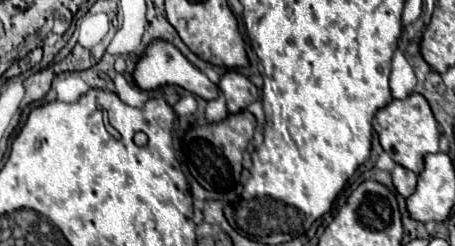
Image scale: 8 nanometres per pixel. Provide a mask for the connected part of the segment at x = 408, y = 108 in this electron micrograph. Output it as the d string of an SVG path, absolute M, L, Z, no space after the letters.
M409 94L403 100L391 100L385 108L377 112L377 122L381 126L379 140L383 150L401 166L407 170L419 174L423 170L423 158L427 154L439 152L439 138L437 138L437 120L427 104L427 100L421 94Z

